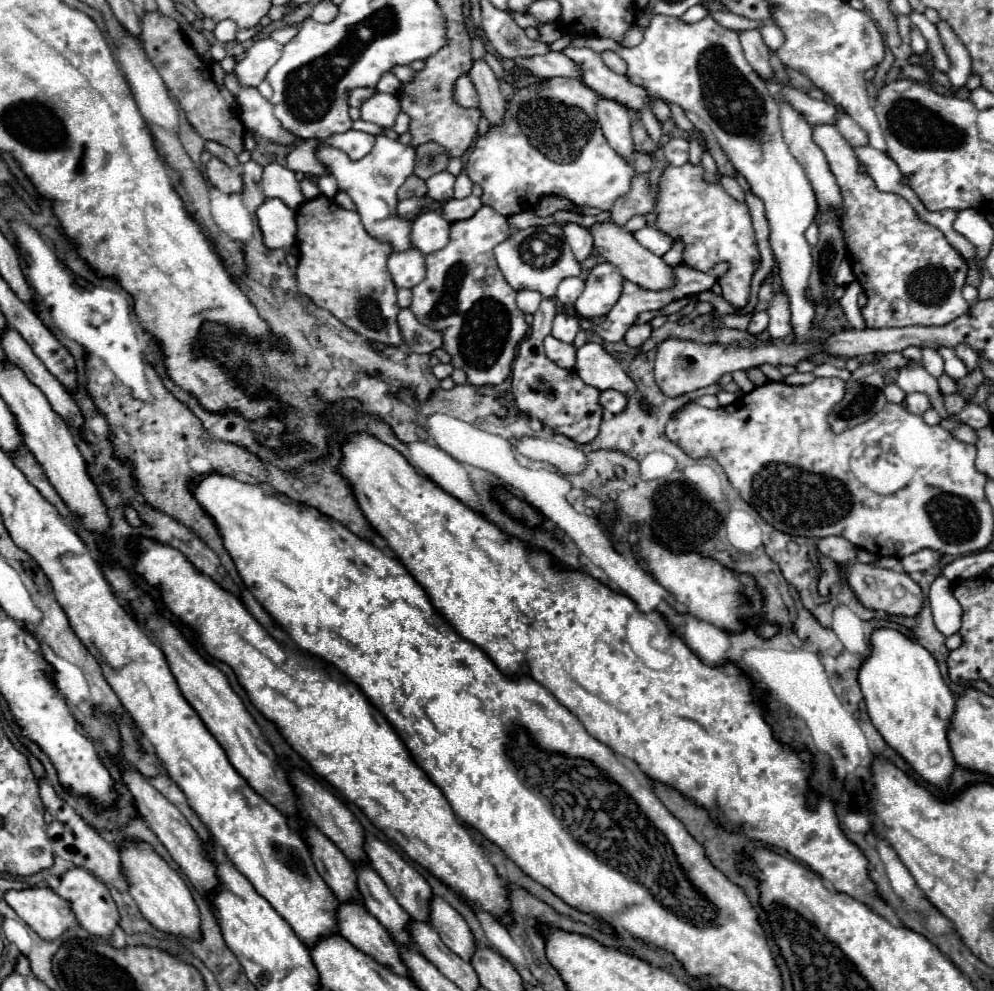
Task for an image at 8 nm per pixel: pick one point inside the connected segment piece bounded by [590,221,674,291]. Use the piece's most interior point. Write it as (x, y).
(614, 243)

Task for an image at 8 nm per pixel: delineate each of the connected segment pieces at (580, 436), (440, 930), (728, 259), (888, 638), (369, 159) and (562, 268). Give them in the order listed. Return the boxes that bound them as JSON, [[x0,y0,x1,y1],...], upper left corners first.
[[512,299,602,443],[428,897,476,961],[652,163,760,309],[858,629,956,789],[318,135,416,253],[494,225,580,297]]

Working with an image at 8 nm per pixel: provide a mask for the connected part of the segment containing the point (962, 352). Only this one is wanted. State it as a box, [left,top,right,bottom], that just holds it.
[956,343,978,371]

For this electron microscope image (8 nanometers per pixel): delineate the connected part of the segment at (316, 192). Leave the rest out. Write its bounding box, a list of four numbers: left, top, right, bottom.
[300,179,320,201]

